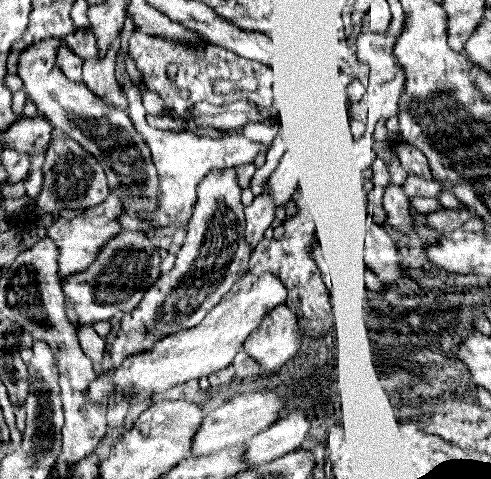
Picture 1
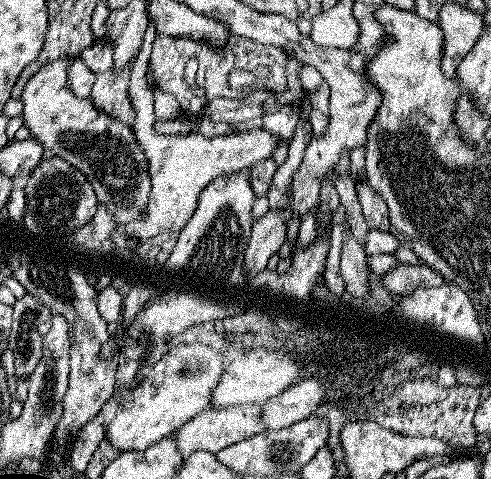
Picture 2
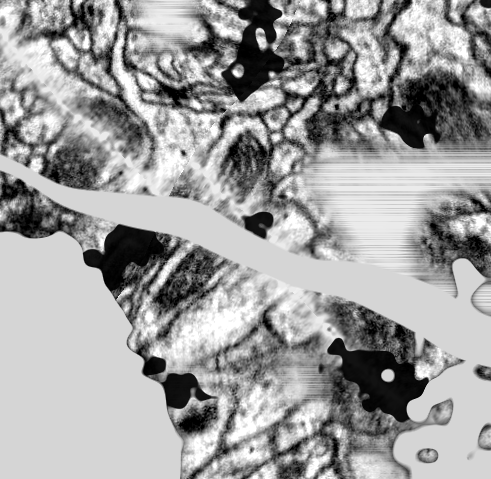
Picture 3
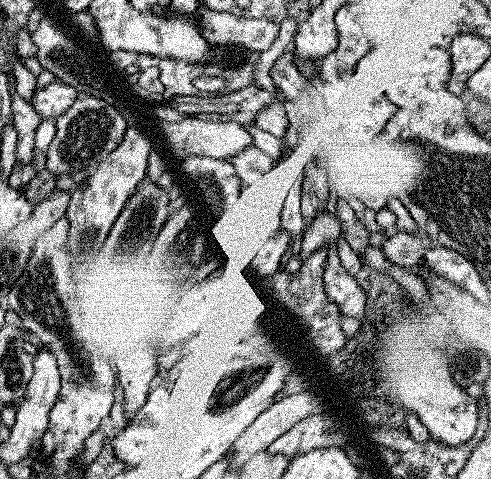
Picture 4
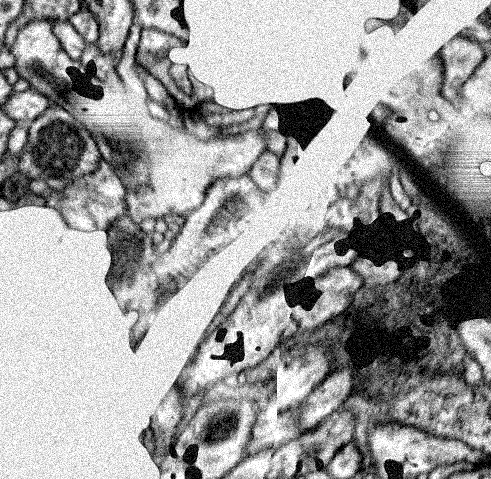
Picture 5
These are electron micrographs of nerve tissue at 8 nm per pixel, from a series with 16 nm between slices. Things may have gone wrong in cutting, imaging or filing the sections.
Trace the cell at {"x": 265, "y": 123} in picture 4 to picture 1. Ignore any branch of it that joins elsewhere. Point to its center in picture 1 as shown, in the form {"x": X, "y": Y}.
{"x": 265, "y": 132}

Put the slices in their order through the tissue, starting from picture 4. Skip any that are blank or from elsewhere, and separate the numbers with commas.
4, 5, 3, 2, 1

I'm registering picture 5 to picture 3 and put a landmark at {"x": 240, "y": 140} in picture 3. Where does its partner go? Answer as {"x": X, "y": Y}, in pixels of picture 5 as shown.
{"x": 226, "y": 207}

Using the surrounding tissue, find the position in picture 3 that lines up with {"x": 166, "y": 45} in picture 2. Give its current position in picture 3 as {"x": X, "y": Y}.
{"x": 139, "y": 36}

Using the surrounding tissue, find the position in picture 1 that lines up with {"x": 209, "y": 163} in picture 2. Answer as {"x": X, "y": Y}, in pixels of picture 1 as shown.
{"x": 200, "y": 161}

